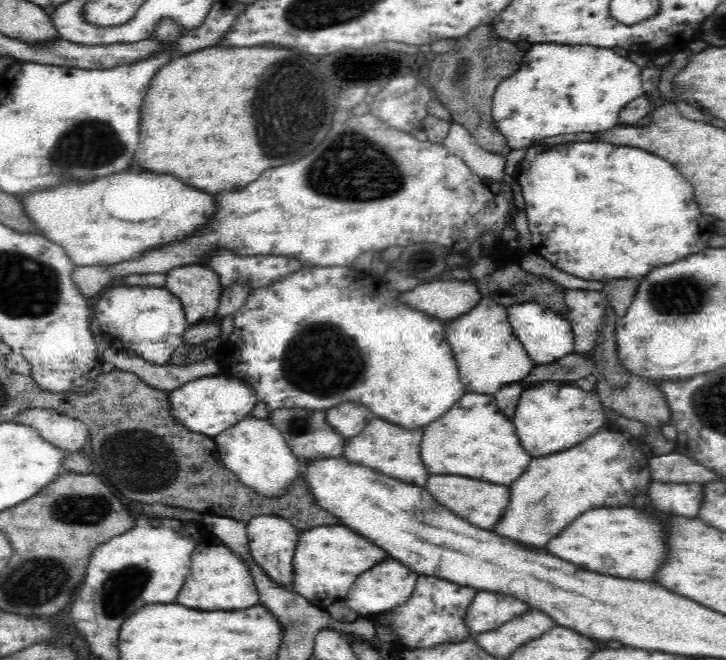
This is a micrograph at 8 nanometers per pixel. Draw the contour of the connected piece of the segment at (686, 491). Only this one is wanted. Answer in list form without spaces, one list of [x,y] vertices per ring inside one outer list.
[[[652,482],[650,484],[650,500],[654,506],[660,506],[660,510],[668,510],[672,514],[680,514],[686,518],[694,518],[700,512],[700,506],[704,502],[706,488],[702,484],[662,484]]]

